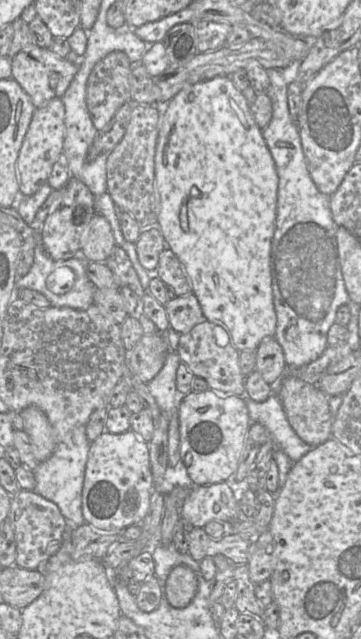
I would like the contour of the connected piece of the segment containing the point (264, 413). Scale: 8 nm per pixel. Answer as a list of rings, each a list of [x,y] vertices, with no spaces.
[[[246,393],[241,396],[246,403],[251,423],[263,425],[276,448],[280,448],[293,463],[316,447],[305,443],[295,433],[277,394],[272,393],[263,402],[252,400]]]

